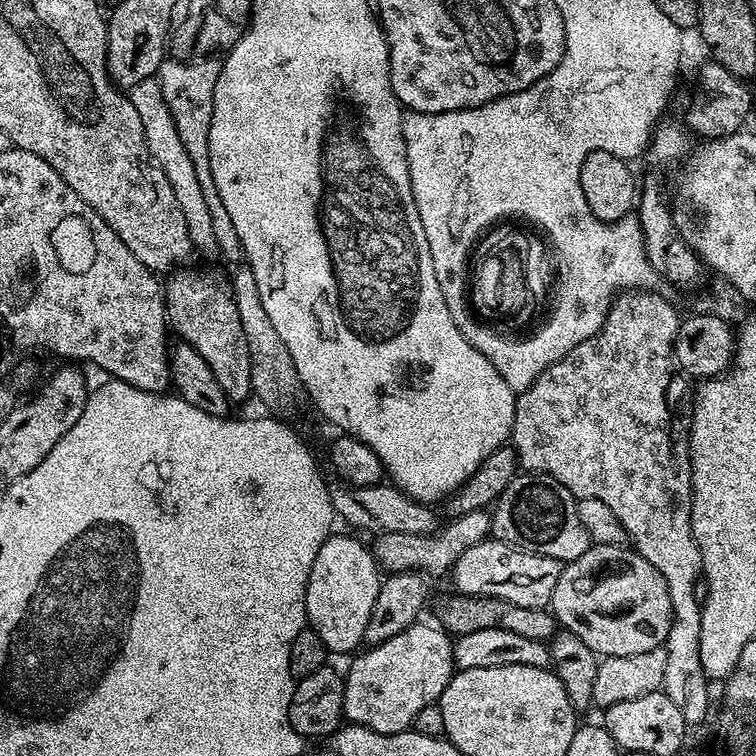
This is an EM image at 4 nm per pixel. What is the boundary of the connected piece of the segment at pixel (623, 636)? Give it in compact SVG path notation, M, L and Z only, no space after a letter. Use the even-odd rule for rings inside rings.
M598 544L588 548L582 558L567 561L560 569L558 586L554 586L550 611L561 629L582 638L582 642L586 642L586 646L590 646L600 658L626 658L630 654L646 654L646 650L661 647L672 621L666 578L662 578L662 574L658 574L658 570L631 547L619 544Z

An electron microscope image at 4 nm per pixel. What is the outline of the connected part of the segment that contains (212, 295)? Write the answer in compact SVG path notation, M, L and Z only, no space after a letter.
M176 270L167 277L164 289L164 311L167 315L168 322L173 333L176 332L183 343L194 346L198 354L202 354L202 359L206 366L210 366L211 372L214 373L214 379L218 386L226 394L226 398L233 405L240 404L247 396L253 395L252 390L252 355L250 346L246 338L246 330L242 330L240 321L240 311L236 305L236 297L233 289L219 276L216 272L184 272L185 270Z

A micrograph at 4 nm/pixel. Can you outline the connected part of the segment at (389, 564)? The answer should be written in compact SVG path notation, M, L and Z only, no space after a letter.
M485 509L470 510L470 514L462 514L451 521L452 525L439 534L419 536L418 534L394 534L385 532L374 544L374 555L377 564L385 573L410 572L419 570L429 577L435 578L443 574L451 573L452 568L478 542L489 539L492 530L491 515Z

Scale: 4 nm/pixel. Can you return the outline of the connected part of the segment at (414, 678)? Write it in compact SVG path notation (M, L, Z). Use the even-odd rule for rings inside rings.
M424 623L411 624L402 634L365 647L355 657L357 660L344 676L345 721L366 726L378 734L398 734L413 727L418 710L439 701L454 671L454 640L443 627L431 628Z

